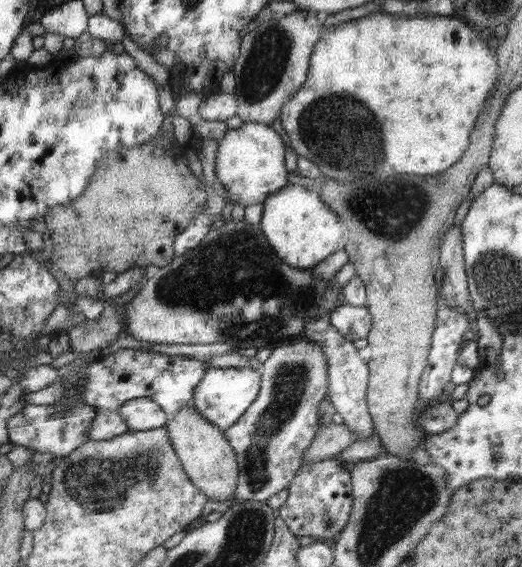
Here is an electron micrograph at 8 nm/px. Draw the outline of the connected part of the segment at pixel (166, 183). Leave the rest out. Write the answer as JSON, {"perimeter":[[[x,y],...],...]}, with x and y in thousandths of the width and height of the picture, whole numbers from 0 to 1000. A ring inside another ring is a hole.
{"perimeter":[[[308,235],[299,243],[268,257],[232,259],[228,266],[207,266],[201,277],[193,279],[192,287],[188,287],[184,295],[186,305],[176,310],[174,321],[169,325],[169,333],[155,342],[155,347],[140,354],[140,362],[105,363],[86,377],[84,388],[90,395],[90,407],[82,411],[84,436],[80,437],[80,444],[90,448],[94,460],[109,464],[123,478],[125,487],[136,492],[140,499],[148,499],[151,492],[167,487],[190,492],[195,489],[197,480],[220,480],[230,483],[262,469],[316,471],[316,467],[328,462],[335,453],[337,422],[345,416],[349,407],[354,407],[362,397],[368,397],[370,390],[374,390],[370,379],[385,376],[385,362],[397,354],[395,326],[389,326],[389,323],[366,305],[362,291],[335,291],[335,287],[347,287],[343,277],[358,266],[362,266],[362,263],[339,263],[339,259],[335,259],[333,235],[328,242],[316,242],[316,238]]]}

